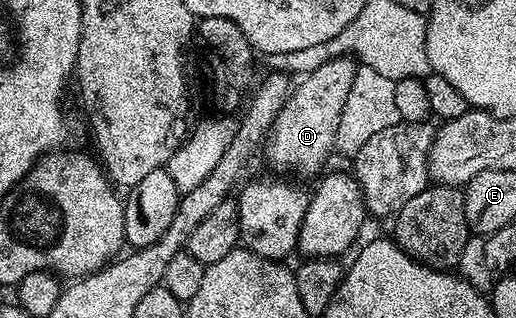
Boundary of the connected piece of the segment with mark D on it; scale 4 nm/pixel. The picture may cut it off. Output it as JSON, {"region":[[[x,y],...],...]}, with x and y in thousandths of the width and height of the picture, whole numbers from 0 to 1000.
{"region":[[[682,179],[643,182],[634,189],[634,201],[618,201],[610,226],[589,236],[578,255],[583,261],[566,274],[560,311],[552,318],[541,365],[533,365],[510,462],[510,497],[514,484],[516,503],[537,531],[531,538],[560,553],[585,547],[599,560],[605,547],[620,550],[632,531],[630,506],[638,481],[647,481],[665,327],[672,327],[672,289],[680,289],[692,211],[694,198]]]}

